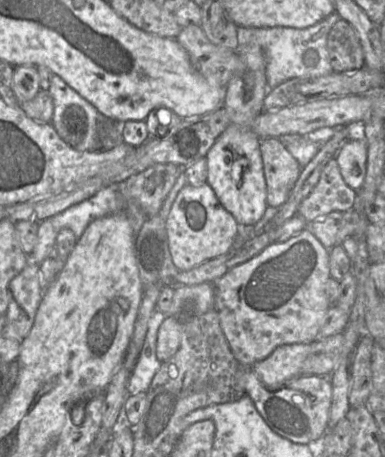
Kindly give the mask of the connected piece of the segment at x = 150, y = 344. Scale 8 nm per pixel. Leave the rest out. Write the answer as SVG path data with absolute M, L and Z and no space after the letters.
M155 310L149 319L140 355L127 383L127 392L130 395L146 392L161 366L156 355L156 344L159 327L166 317L160 310Z

